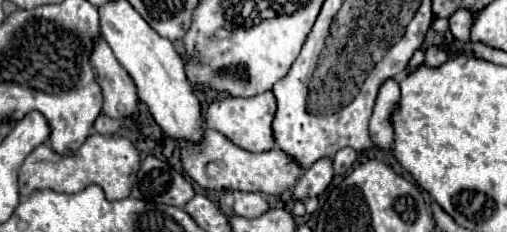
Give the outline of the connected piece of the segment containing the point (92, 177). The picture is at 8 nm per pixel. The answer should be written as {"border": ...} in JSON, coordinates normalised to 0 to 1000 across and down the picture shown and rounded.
{"border":[[[183,573],[140,668],[108,659],[97,616],[85,616],[73,642],[65,642],[37,728],[37,832],[45,849],[77,815],[101,815],[112,832],[156,832],[172,797],[199,797],[207,849],[215,866],[227,866],[247,858],[258,832],[270,737],[274,737],[274,651],[250,591]]]}

